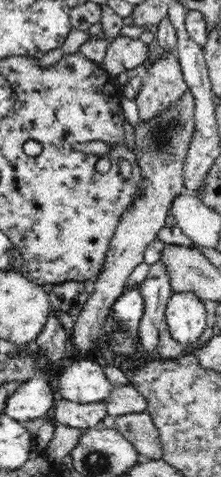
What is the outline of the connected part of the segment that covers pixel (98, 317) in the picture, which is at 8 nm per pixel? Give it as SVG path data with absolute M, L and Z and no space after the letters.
M188 90L181 101L161 112L151 122L141 122L135 130L138 147L136 156L142 174L140 186L146 191L146 195L140 199L137 194L135 202L125 210L108 246L102 271L94 282L93 292L89 294L87 303L76 316L70 340L71 346L77 352L87 352L95 346L99 334L104 332L103 328L113 302L124 292L124 286L135 266L143 262L143 252L147 244L156 240L156 234L164 227L165 218L171 216L169 207L173 199L186 192L183 174L190 140L194 133L194 108L193 95L189 95Z

